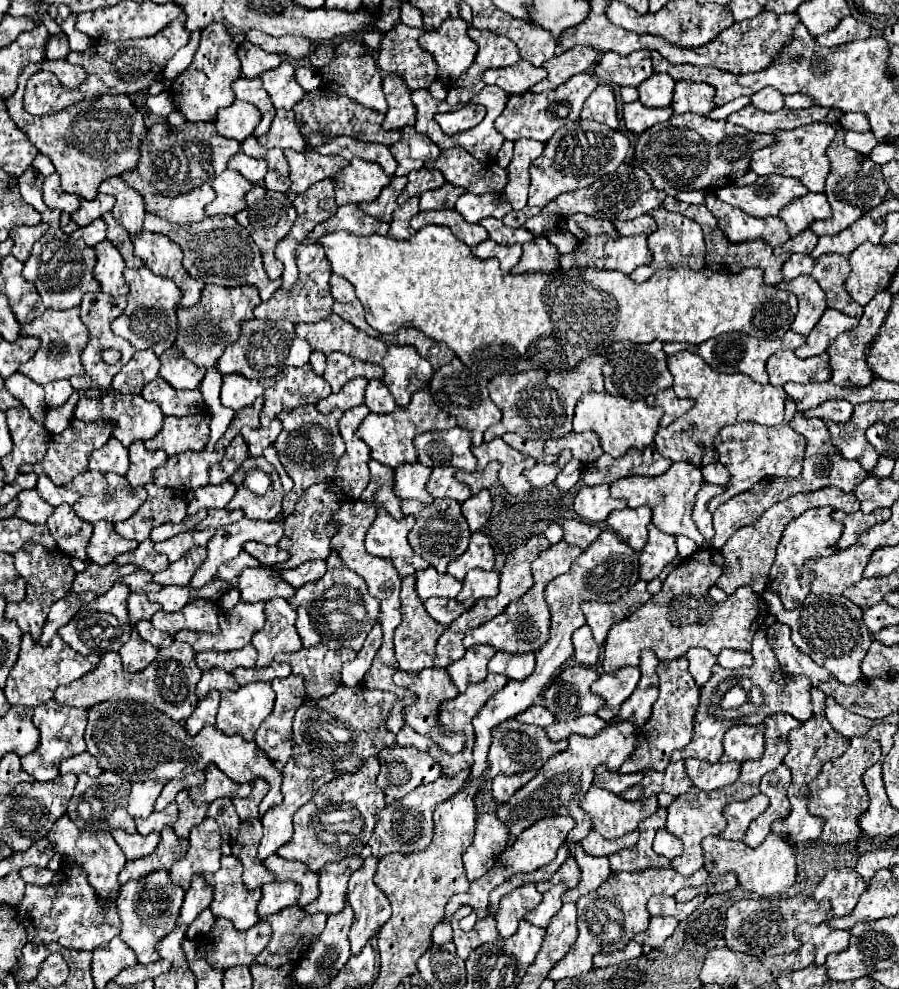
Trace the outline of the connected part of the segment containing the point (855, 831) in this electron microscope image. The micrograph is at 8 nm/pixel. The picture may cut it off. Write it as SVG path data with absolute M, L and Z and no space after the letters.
M854 737L844 755L836 761L828 761L820 775L810 783L810 803L808 811L824 819L824 829L820 839L826 843L848 843L860 835L858 817L868 809L868 793L862 783L862 775L868 767L880 761L880 743L870 737Z

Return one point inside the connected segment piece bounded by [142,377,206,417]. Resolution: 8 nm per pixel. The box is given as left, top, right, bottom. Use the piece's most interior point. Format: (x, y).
(172, 402)

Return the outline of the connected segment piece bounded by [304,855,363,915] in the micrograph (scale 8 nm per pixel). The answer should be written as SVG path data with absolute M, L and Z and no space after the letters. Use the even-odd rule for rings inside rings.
M352 855L348 859L342 859L338 863L328 863L326 867L320 869L320 895L304 907L308 913L340 913L348 905L346 889L348 889L348 879L354 867L358 869L362 865L363 859L360 855Z

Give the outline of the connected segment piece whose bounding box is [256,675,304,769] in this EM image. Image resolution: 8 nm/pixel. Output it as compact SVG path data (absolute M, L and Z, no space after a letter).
M290 675L286 679L274 679L272 689L276 691L276 705L274 705L274 711L268 715L268 719L264 719L264 723L258 727L256 743L260 749L268 753L268 757L280 769L292 755L292 721L294 721L296 709L304 703L304 683L300 675Z

